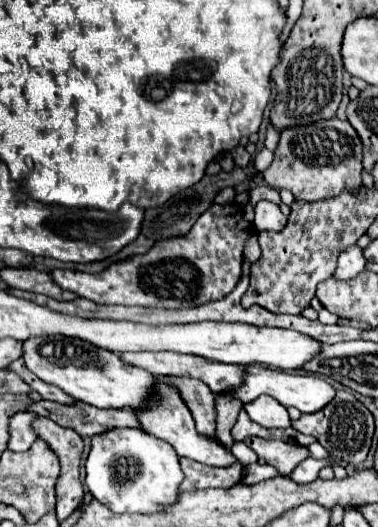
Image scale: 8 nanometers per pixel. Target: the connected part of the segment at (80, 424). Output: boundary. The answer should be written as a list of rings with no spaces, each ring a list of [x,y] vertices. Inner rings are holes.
[[[33,401],[29,403],[27,411],[49,417],[57,425],[77,431],[81,437],[93,437],[109,427],[139,427],[135,413],[129,409],[99,409],[81,401],[77,401],[77,405]]]

